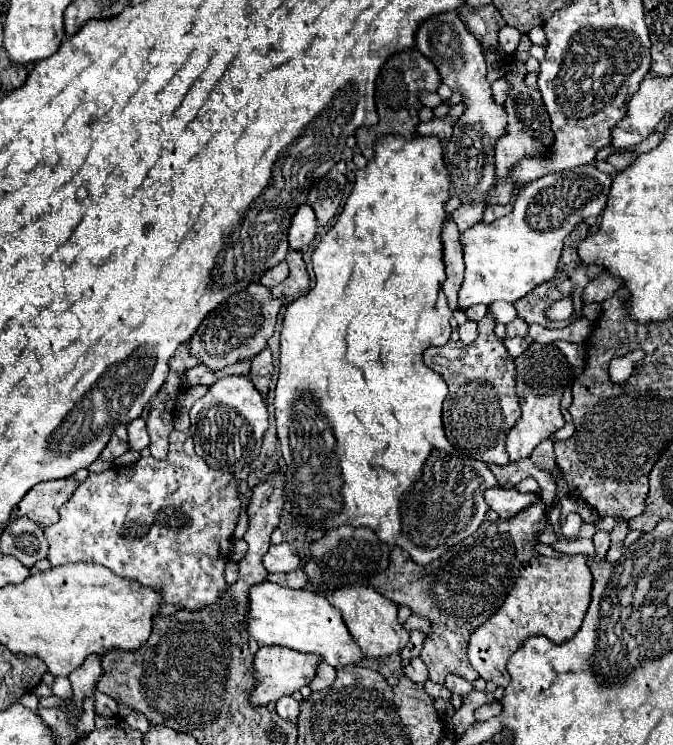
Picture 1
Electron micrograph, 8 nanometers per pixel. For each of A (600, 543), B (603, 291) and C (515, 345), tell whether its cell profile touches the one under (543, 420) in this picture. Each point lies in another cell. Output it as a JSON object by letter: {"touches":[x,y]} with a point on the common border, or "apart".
{"A":"apart","B":"apart","C":{"touches":[522,354]}}

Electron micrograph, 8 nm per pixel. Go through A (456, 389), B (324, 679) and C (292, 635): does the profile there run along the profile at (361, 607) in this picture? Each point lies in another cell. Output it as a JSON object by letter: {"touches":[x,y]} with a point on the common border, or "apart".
{"A":"apart","B":"apart","C":{"touches":[346,626]}}

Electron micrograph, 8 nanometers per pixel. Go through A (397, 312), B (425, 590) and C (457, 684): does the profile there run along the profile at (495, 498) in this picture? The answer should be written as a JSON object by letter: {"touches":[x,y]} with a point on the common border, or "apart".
{"A":{"touches":[484,498]},"B":{"touches":[519,511]},"C":"apart"}

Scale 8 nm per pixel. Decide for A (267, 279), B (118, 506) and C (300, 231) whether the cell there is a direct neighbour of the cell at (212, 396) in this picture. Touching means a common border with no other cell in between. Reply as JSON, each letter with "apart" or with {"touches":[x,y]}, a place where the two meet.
{"A":"apart","B":{"touches":[204,459]},"C":"apart"}

